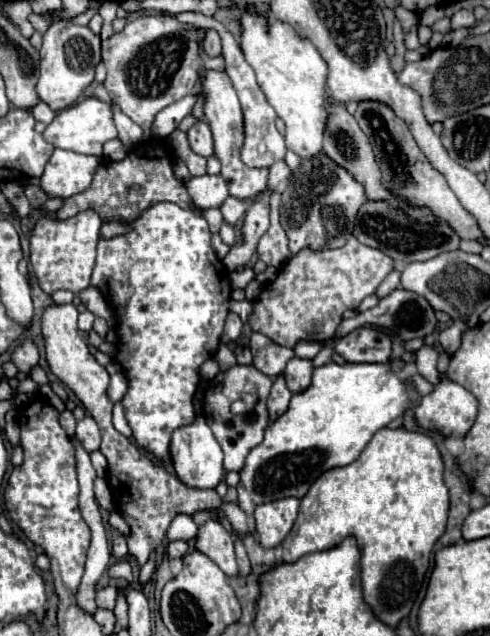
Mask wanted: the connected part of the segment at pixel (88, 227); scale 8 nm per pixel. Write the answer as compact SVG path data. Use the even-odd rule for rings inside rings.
M84 210L68 220L48 216L38 220L34 232L30 234L30 262L44 292L52 294L56 290L70 290L78 294L90 286L100 226L100 216L94 210Z

